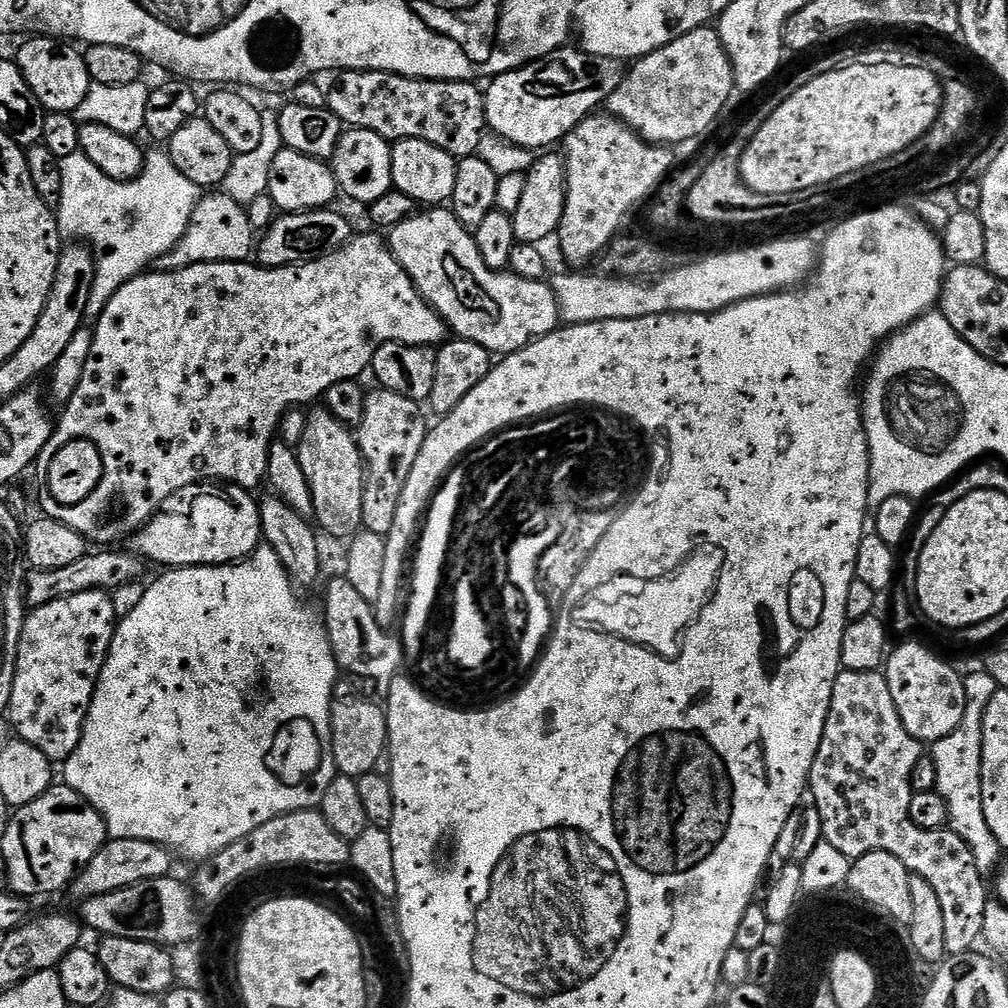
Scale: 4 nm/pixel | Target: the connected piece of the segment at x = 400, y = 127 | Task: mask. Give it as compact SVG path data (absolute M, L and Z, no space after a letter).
M342 70L325 72L322 76L324 107L340 119L341 125L349 129L361 128L378 134L389 142L397 140L421 140L430 142L450 155L463 158L475 156L478 142L486 134L484 119L484 92L475 83L467 80L419 80L409 76L399 76L393 72L359 72Z

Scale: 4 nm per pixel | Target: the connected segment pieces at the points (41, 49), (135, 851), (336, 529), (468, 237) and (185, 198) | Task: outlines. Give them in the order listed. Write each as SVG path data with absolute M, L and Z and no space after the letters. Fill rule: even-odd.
M37 36L23 41L24 45L14 53L16 65L20 68L26 86L31 90L40 107L48 112L75 113L76 108L86 98L92 79L86 74L86 62L73 45L61 42L51 36Z
M138 838L125 840L109 839L94 854L94 858L76 874L70 884L70 891L77 896L77 901L89 900L91 896L101 896L122 890L126 886L134 886L138 882L146 882L154 878L162 878L173 871L173 853L154 842L146 842Z
M316 407L311 409L313 412L307 413L307 428L295 447L296 457L298 466L302 466L302 474L306 476L310 498L314 500L312 516L317 520L315 523L319 531L323 535L325 532L328 536L337 536L344 542L362 528L362 494L366 469L353 429L339 424L327 408Z
M436 206L408 216L390 229L386 243L392 250L392 257L414 282L420 297L444 319L449 329L459 339L478 342L478 346L497 357L503 358L522 350L533 340L555 332L561 323L560 307L551 287L544 280L527 280L513 276L508 270L495 272L487 268L482 262L482 254L478 254L475 235L460 224L447 207Z
M149 151L133 180L111 180L95 170L84 172L79 159L59 161L61 194L54 215L65 237L83 242L96 260L96 277L87 315L99 317L104 304L130 278L139 276L178 243L202 192L174 166L167 151Z

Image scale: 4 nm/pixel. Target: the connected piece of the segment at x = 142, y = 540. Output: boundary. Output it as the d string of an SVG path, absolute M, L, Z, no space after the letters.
M191 484L178 493L178 500L182 502L178 512L162 510L156 513L129 537L127 549L143 561L172 566L174 570L212 567L247 559L262 544L260 506L251 496L247 489L236 485L226 489L218 484Z

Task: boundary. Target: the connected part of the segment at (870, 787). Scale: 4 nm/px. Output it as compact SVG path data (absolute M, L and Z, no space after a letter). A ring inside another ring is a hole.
M841 670L830 694L830 710L826 714L822 742L818 746L818 754L814 754L814 766L810 766L810 800L812 796L811 803L821 815L823 840L846 854L848 860L857 860L871 852L894 854L909 874L930 882L942 905L948 956L957 956L973 951L976 943L981 943L984 935L982 918L986 916L986 906L990 903L990 888L984 885L985 873L980 871L978 862L974 862L974 854L958 834L944 828L922 829L911 820L913 790L910 774L914 774L914 766L921 754L920 741L908 733L906 726L902 726L898 706L894 706L883 671Z

